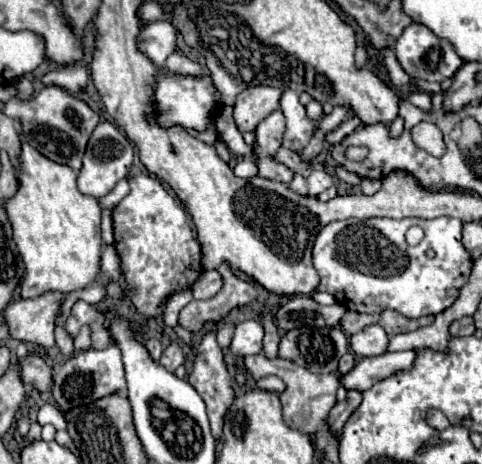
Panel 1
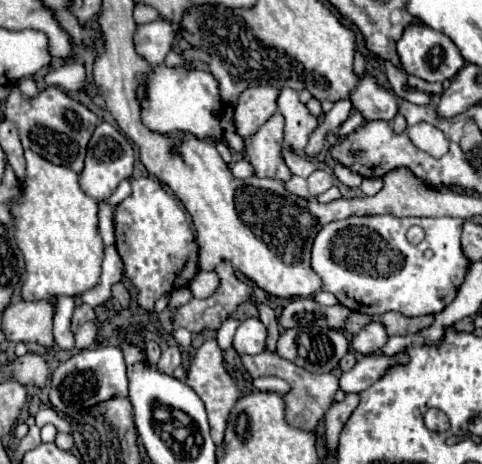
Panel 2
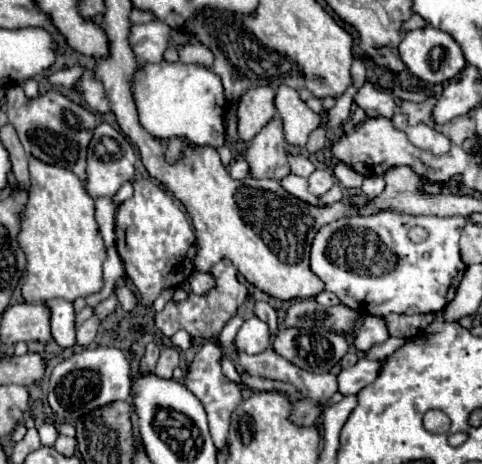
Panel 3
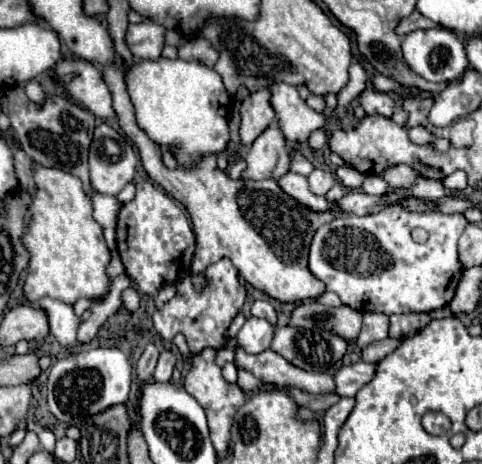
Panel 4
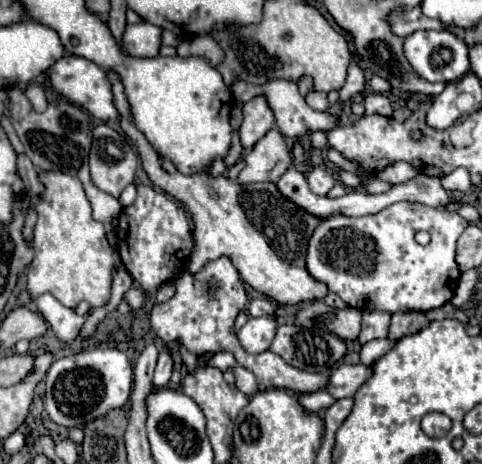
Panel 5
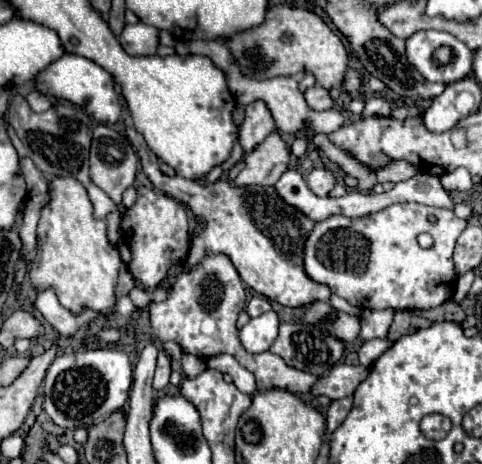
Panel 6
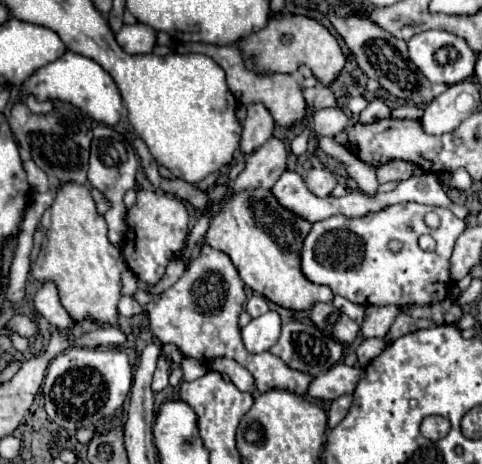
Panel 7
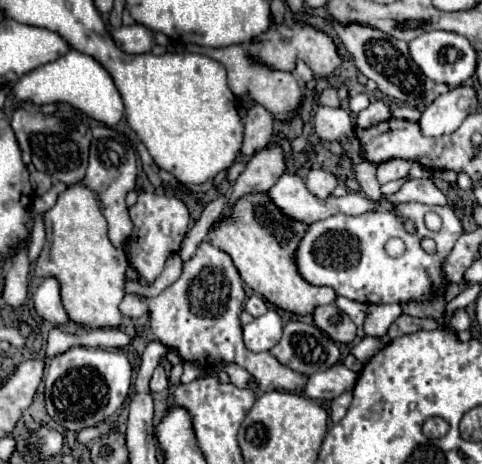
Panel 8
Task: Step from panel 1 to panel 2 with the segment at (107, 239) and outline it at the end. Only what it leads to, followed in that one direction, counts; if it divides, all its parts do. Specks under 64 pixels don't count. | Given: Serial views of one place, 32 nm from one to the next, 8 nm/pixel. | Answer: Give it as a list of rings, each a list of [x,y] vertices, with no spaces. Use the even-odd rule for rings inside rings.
[[[106,200],[98,202],[98,228],[104,244],[114,244],[114,206],[110,206]]]

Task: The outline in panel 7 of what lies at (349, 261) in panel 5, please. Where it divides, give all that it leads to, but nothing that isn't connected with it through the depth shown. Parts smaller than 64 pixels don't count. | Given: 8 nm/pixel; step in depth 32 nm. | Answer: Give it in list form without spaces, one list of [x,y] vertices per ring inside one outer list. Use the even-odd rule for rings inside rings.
[[[408,202],[370,212],[368,216],[348,218],[344,214],[330,216],[322,222],[314,222],[300,250],[300,270],[314,282],[330,286],[334,294],[348,298],[362,306],[408,306],[408,304],[438,304],[454,286],[450,280],[450,254],[456,238],[464,232],[464,220],[456,218],[448,208],[430,208],[424,204]],[[428,210],[440,216],[440,228],[430,230],[424,222]],[[430,234],[436,240],[434,252],[424,252],[418,246],[418,238]],[[356,236],[362,244],[362,260],[356,268]],[[390,240],[400,240],[404,250],[394,254],[388,250]]]

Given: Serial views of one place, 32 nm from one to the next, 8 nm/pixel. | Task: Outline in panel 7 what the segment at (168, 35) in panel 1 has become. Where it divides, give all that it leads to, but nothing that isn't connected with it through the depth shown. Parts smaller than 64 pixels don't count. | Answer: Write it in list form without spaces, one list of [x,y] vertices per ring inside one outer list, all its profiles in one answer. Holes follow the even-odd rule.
[[[146,24],[122,26],[120,32],[114,34],[114,38],[128,54],[150,54],[156,44],[156,32]]]

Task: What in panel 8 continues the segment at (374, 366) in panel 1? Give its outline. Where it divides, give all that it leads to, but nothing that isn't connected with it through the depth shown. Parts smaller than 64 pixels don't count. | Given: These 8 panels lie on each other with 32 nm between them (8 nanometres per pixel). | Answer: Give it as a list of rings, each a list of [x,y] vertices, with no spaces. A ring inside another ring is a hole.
[[[334,364],[332,368],[324,372],[316,372],[312,376],[306,376],[304,396],[314,400],[334,400],[344,390],[352,390],[360,374],[348,370],[344,364]]]

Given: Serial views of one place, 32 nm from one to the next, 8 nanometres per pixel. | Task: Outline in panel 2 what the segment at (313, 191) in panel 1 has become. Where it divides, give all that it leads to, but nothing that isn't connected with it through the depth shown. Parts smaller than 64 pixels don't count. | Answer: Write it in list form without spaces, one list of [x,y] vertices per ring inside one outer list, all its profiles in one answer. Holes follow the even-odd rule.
[[[316,170],[310,174],[308,178],[308,186],[310,186],[310,194],[312,196],[320,196],[322,192],[326,192],[330,186],[334,184],[334,176],[324,172],[324,170]]]

